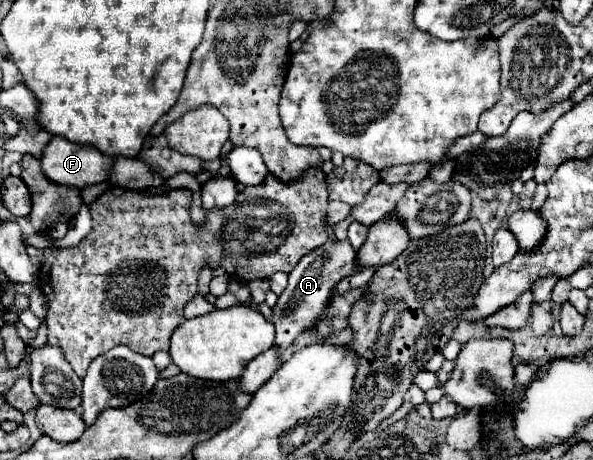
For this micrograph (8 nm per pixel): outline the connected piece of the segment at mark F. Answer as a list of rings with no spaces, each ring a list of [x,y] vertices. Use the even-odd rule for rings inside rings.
[[[52,136],[48,146],[44,148],[44,154],[40,158],[44,176],[50,182],[58,182],[62,186],[76,186],[76,188],[84,188],[90,184],[100,184],[106,180],[108,170],[112,166],[114,158],[108,158],[104,154],[100,154],[96,148],[92,146],[84,146],[84,144],[74,144],[62,136]]]

